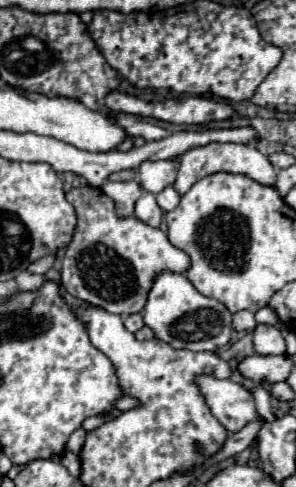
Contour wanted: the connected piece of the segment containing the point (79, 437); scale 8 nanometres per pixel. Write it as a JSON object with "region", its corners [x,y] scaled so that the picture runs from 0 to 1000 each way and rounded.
{"region":[[[270,877],[270,881],[257,881],[257,885],[236,893],[223,922],[230,922],[230,926],[243,926],[243,930],[270,930],[270,926],[277,926],[277,918],[284,918],[291,893],[297,893],[297,885],[291,885],[291,881],[277,881],[277,877]]]}

